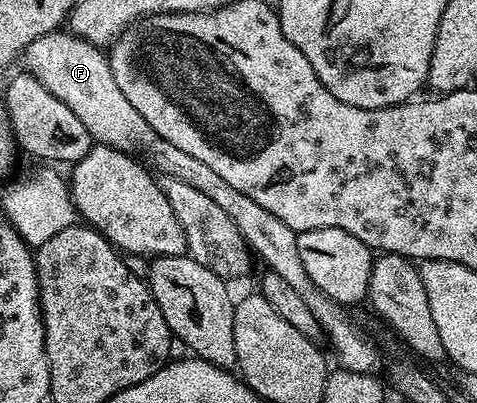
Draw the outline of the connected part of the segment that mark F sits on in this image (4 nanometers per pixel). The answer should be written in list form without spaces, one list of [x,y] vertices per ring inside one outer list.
[[[54,32],[39,36],[25,49],[23,62],[24,69],[33,74],[51,92],[51,96],[59,96],[79,120],[83,120],[83,128],[92,136],[94,143],[102,146],[114,146],[116,150],[126,152],[138,152],[149,154],[149,158],[162,170],[162,175],[183,180],[183,184],[191,184],[191,188],[196,188],[198,192],[203,192],[203,196],[211,196],[227,216],[239,228],[239,232],[245,237],[250,251],[258,259],[261,258],[266,263],[268,269],[274,270],[295,292],[299,292],[303,304],[311,308],[311,316],[321,326],[322,335],[329,337],[329,346],[337,353],[336,365],[343,370],[359,372],[360,374],[373,374],[376,366],[381,362],[381,354],[377,351],[377,346],[369,338],[361,335],[361,330],[349,318],[344,318],[342,307],[337,303],[329,301],[324,294],[321,294],[317,285],[307,276],[307,271],[303,269],[303,260],[299,257],[299,244],[297,243],[298,231],[293,230],[279,216],[267,212],[260,204],[255,204],[251,196],[243,196],[239,188],[231,188],[223,176],[219,176],[214,170],[203,164],[195,156],[188,152],[182,152],[180,148],[175,148],[167,140],[163,140],[139,112],[135,112],[135,107],[131,105],[131,100],[119,92],[119,84],[115,84],[115,72],[111,72],[111,64],[106,51],[99,46],[92,46],[87,40],[77,37],[72,32]]]

